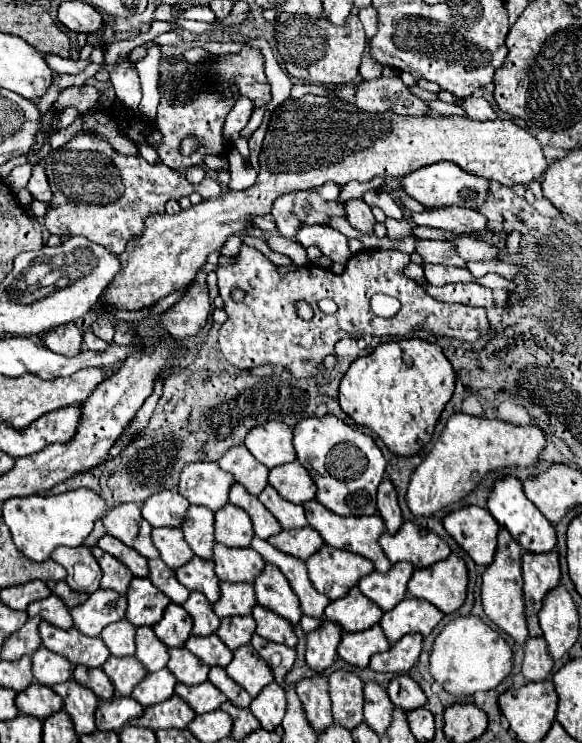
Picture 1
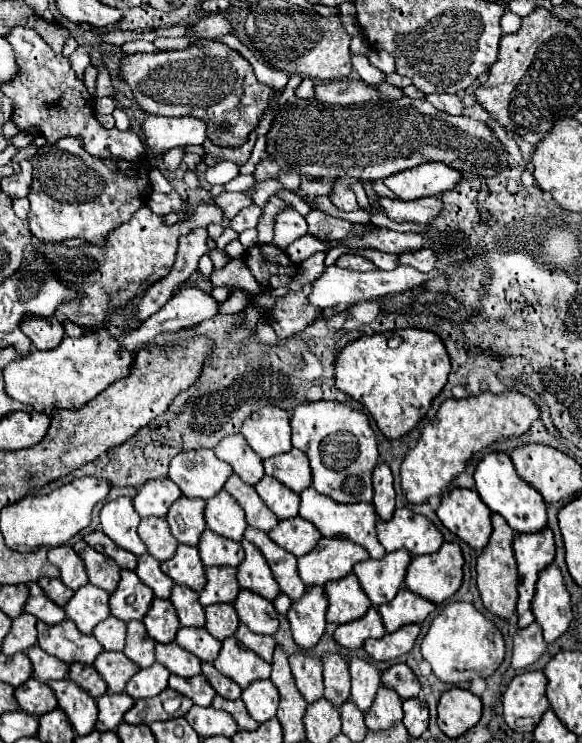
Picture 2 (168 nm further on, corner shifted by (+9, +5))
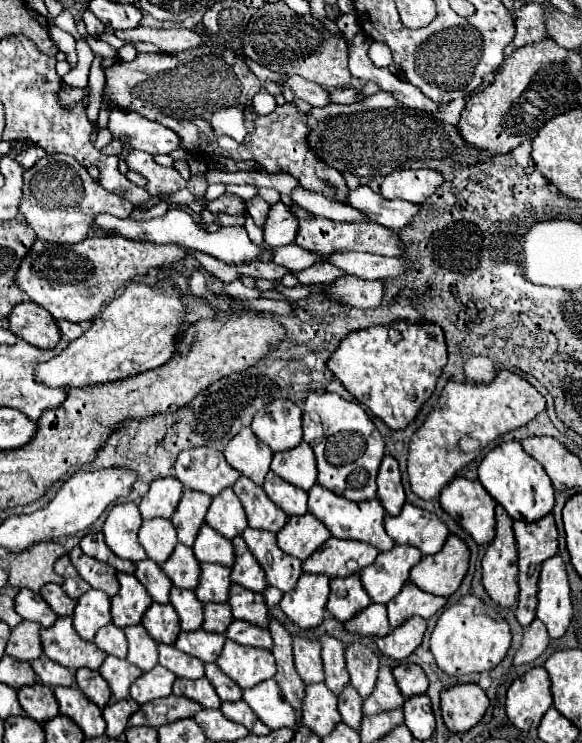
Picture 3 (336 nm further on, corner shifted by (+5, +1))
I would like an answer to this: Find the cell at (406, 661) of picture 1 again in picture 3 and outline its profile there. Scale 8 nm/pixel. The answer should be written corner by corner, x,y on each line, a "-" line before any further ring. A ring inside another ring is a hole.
412,616
386,636
374,638
374,642
384,656
402,660
408,658
420,646
424,632
426,632
426,620
420,616

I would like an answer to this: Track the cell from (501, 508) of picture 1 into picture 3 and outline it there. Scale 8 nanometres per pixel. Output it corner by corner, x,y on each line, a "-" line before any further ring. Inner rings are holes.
504,442
490,450
478,466
478,478
482,486
488,490
488,494
498,504
502,504
514,520
536,522
550,514
554,506
554,488
548,474
532,456
524,452
520,442

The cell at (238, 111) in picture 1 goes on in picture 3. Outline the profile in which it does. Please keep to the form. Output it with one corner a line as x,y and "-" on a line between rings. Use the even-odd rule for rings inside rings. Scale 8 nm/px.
112,110
106,128
110,130
112,138
128,144
130,150
142,150
152,156
168,154
180,148
180,140
176,134
172,134
172,130
148,118
142,118
136,112

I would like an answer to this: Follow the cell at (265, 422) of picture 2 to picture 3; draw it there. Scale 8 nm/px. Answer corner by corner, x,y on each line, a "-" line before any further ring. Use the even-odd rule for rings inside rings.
290,400
272,402
256,414
252,430
274,452
290,450
302,442
302,410

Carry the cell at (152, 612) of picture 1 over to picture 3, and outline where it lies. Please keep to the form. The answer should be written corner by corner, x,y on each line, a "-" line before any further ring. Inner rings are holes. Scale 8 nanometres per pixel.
118,572
116,576
120,582
120,590
112,598
112,608
110,608
112,622
120,628
126,628
130,624
140,624
144,612
152,604
152,598
132,574

